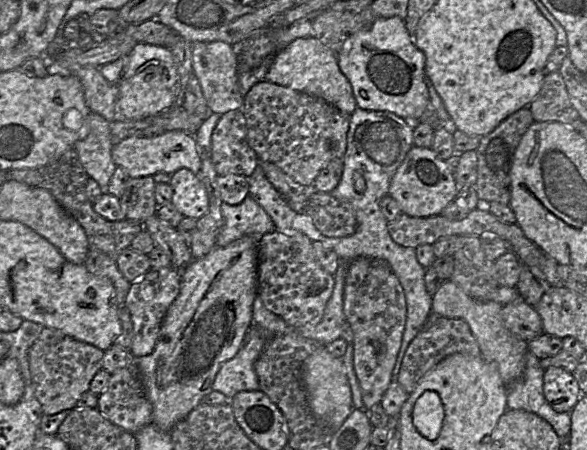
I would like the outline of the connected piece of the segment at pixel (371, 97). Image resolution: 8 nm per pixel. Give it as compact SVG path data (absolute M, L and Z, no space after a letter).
M378 17L369 29L360 30L350 35L337 54L338 66L349 80L357 107L369 111L388 111L409 120L418 121L430 104L428 89L425 84L425 56L413 41L413 37L400 17Z

